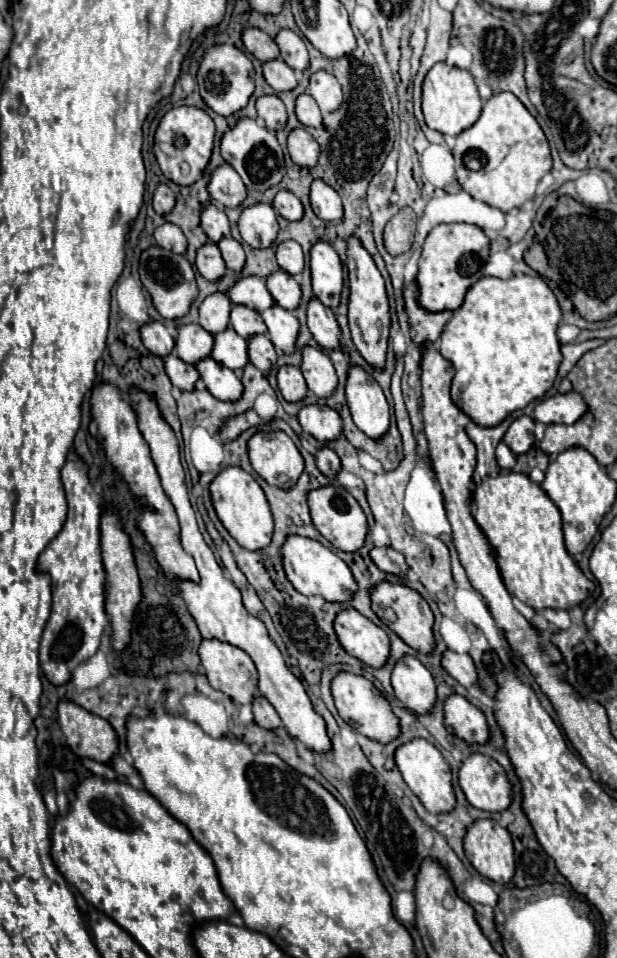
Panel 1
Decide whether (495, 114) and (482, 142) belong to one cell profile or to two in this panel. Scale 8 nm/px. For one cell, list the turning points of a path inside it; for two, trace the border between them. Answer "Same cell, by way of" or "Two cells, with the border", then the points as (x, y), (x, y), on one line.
Same cell, by way of (484, 126)

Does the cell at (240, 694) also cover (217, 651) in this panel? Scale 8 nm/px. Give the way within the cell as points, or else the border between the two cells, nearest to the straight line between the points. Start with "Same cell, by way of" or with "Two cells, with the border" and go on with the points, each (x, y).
Same cell, by way of (226, 673)

